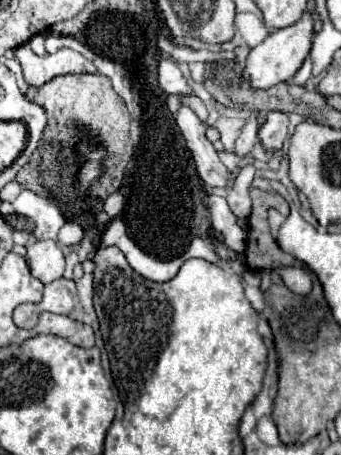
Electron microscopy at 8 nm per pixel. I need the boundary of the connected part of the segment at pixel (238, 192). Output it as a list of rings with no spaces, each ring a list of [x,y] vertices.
[[[247,165],[245,169],[239,171],[229,195],[227,195],[227,203],[229,209],[235,213],[237,219],[245,221],[251,213],[251,197],[249,197],[249,189],[251,189],[251,181],[255,177],[255,169],[251,165]]]

